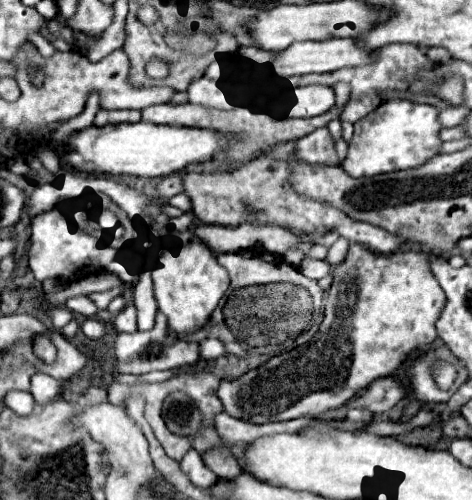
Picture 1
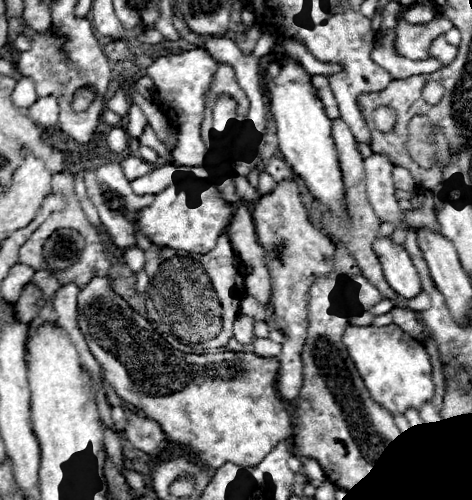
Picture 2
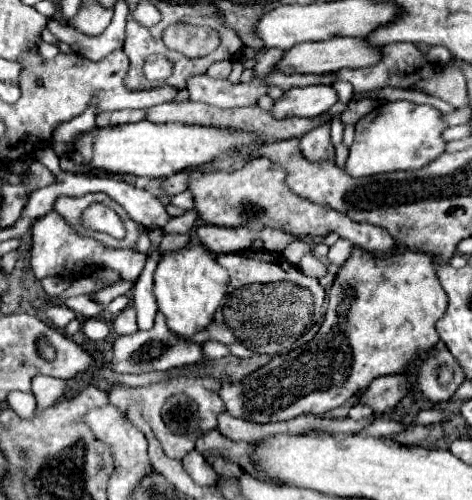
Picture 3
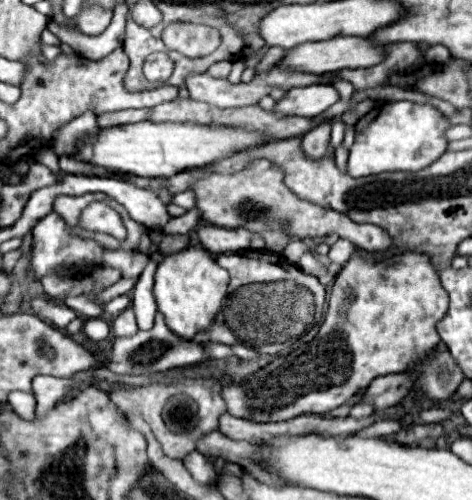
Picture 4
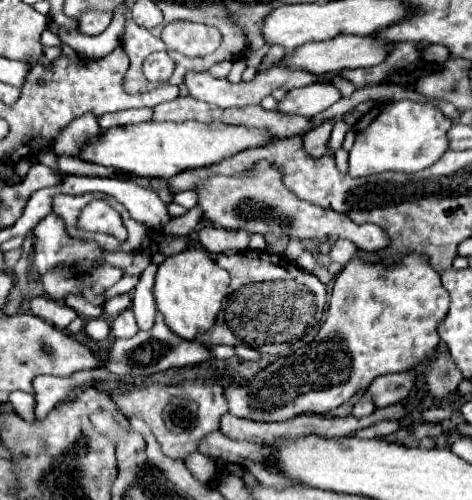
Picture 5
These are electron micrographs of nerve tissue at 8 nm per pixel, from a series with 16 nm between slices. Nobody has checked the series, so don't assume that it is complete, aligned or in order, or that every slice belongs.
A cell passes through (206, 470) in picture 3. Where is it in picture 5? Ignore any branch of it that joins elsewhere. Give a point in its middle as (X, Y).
(203, 468)

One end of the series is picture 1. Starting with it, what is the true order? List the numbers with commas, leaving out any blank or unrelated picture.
1, 2, 3, 4, 5

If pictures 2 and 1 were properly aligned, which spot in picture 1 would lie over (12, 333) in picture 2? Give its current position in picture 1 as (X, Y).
(245, 489)

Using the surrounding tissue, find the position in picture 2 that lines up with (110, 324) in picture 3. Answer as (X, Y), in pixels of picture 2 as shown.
(127, 153)

